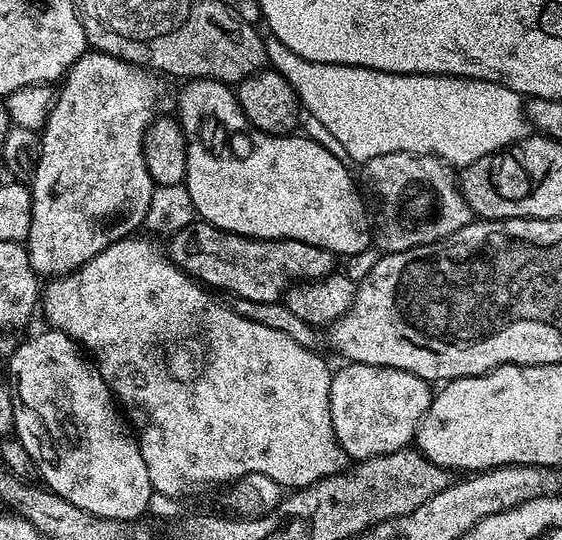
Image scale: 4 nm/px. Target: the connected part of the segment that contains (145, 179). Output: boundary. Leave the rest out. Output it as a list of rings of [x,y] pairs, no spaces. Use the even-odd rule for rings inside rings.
[[[93,49],[87,50],[86,54],[81,55],[71,65],[64,82],[57,88],[59,91],[56,91],[56,94],[53,96],[50,112],[46,115],[46,123],[40,132],[40,146],[36,152],[36,162],[32,178],[28,183],[30,200],[32,201],[32,221],[30,222],[30,231],[24,240],[24,246],[28,253],[28,261],[39,277],[70,275],[77,267],[83,267],[92,257],[96,257],[96,253],[108,249],[108,245],[112,245],[118,239],[133,236],[137,232],[134,230],[137,227],[141,228],[145,224],[146,214],[148,213],[148,201],[152,199],[152,193],[156,184],[148,173],[148,165],[144,161],[142,142],[146,136],[147,127],[154,122],[159,114],[158,98],[166,91],[166,87],[161,81],[163,82],[155,72],[145,67],[135,67],[133,63],[126,63],[123,59],[117,59],[108,53]]]

